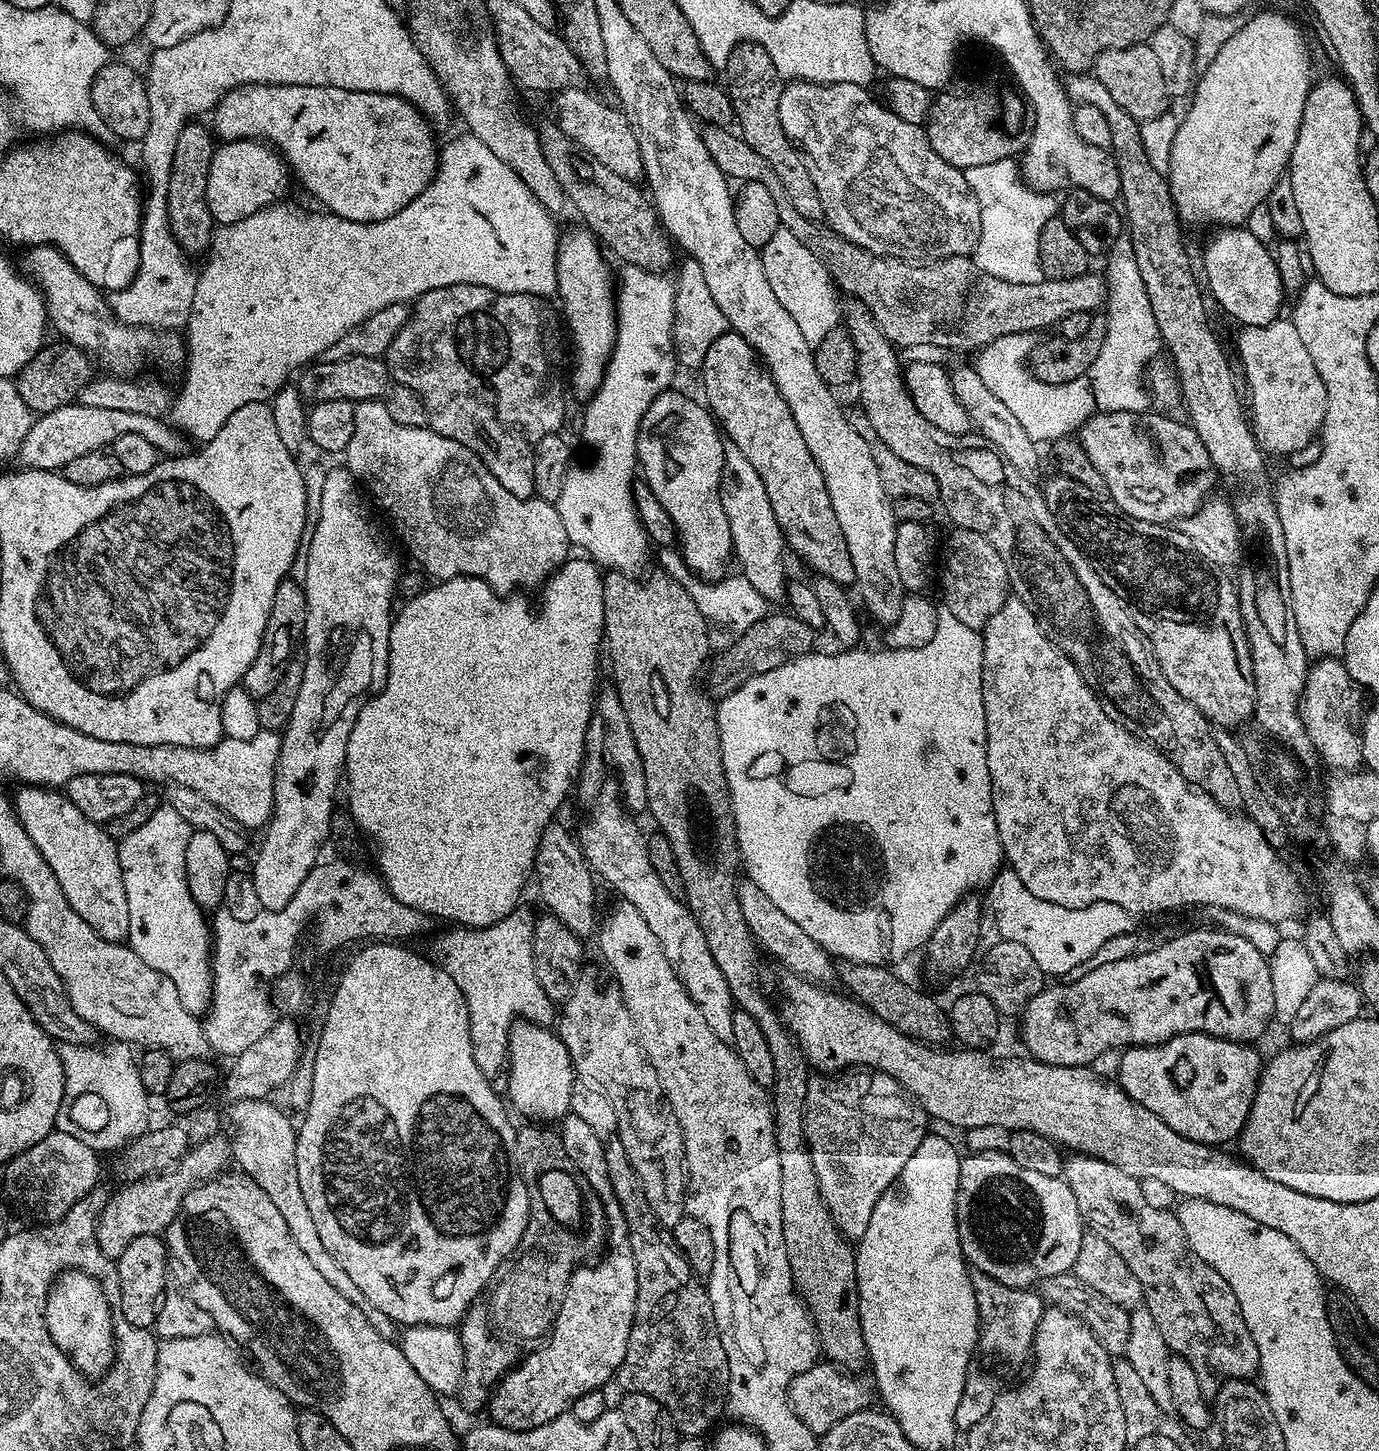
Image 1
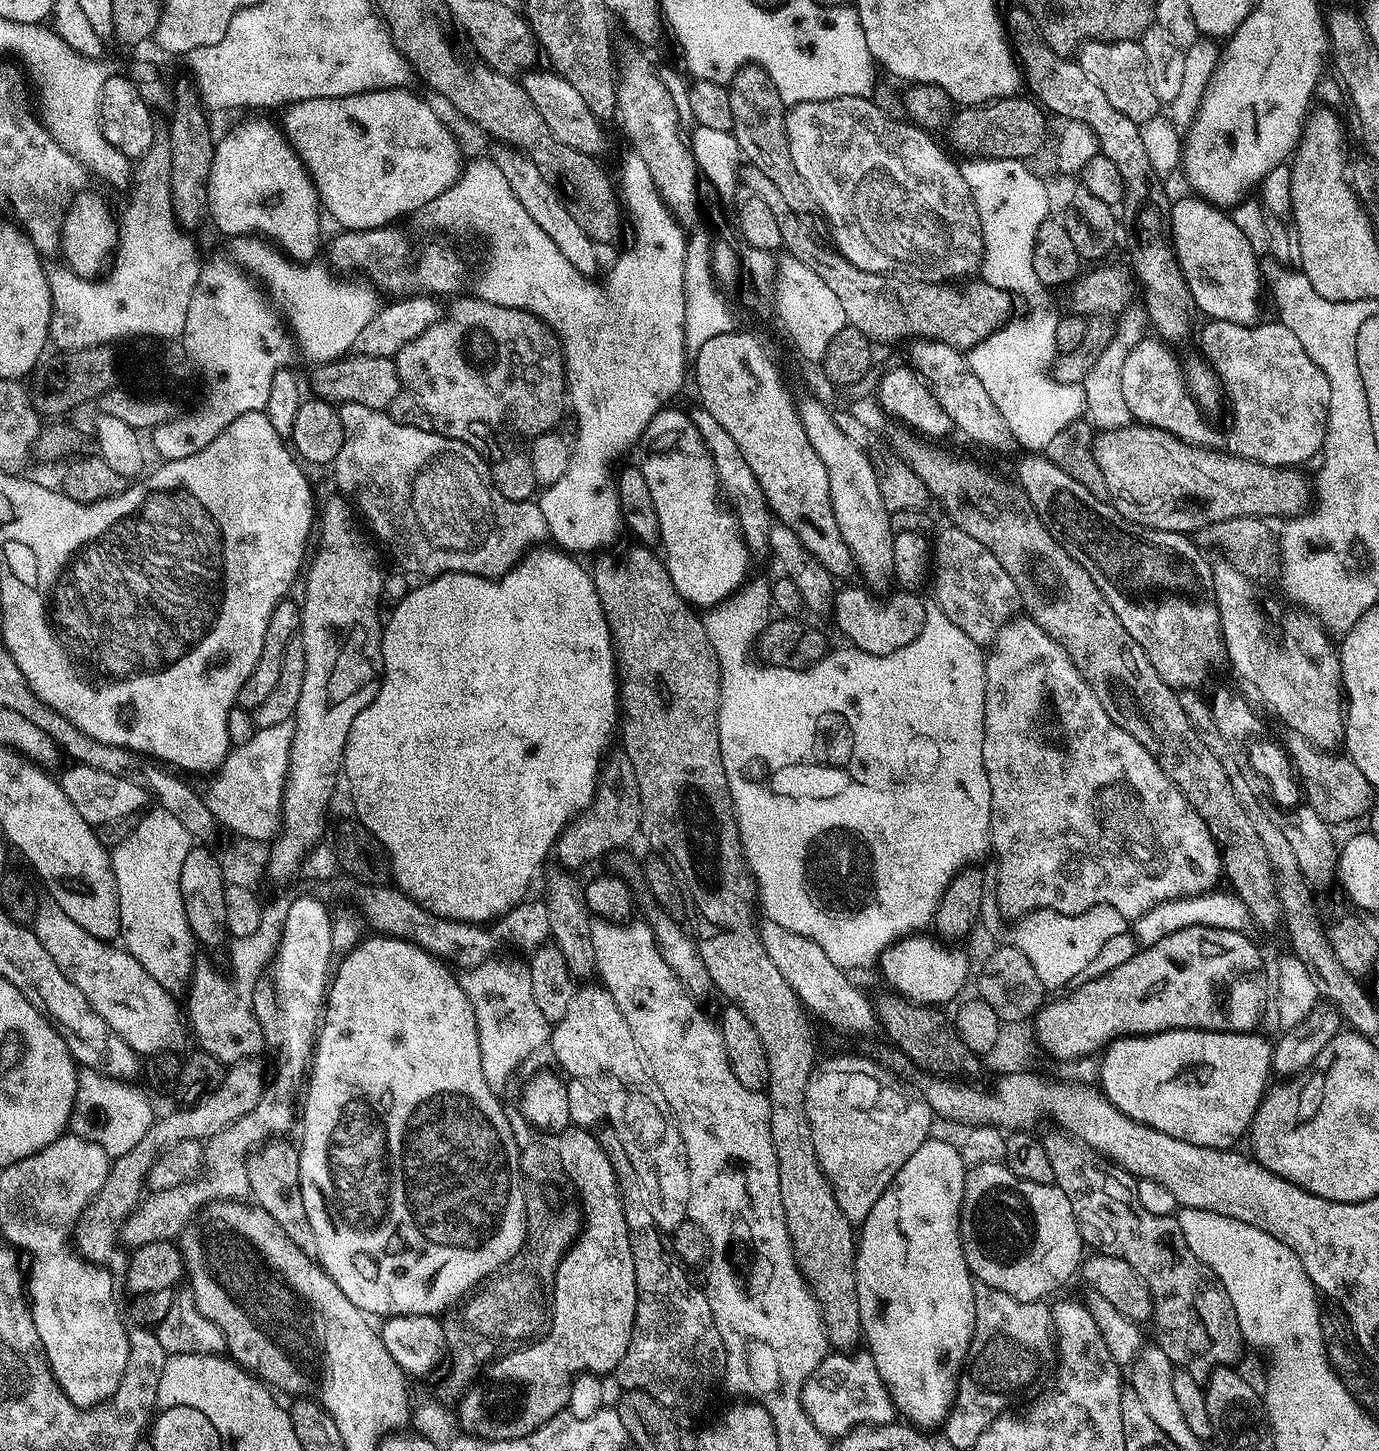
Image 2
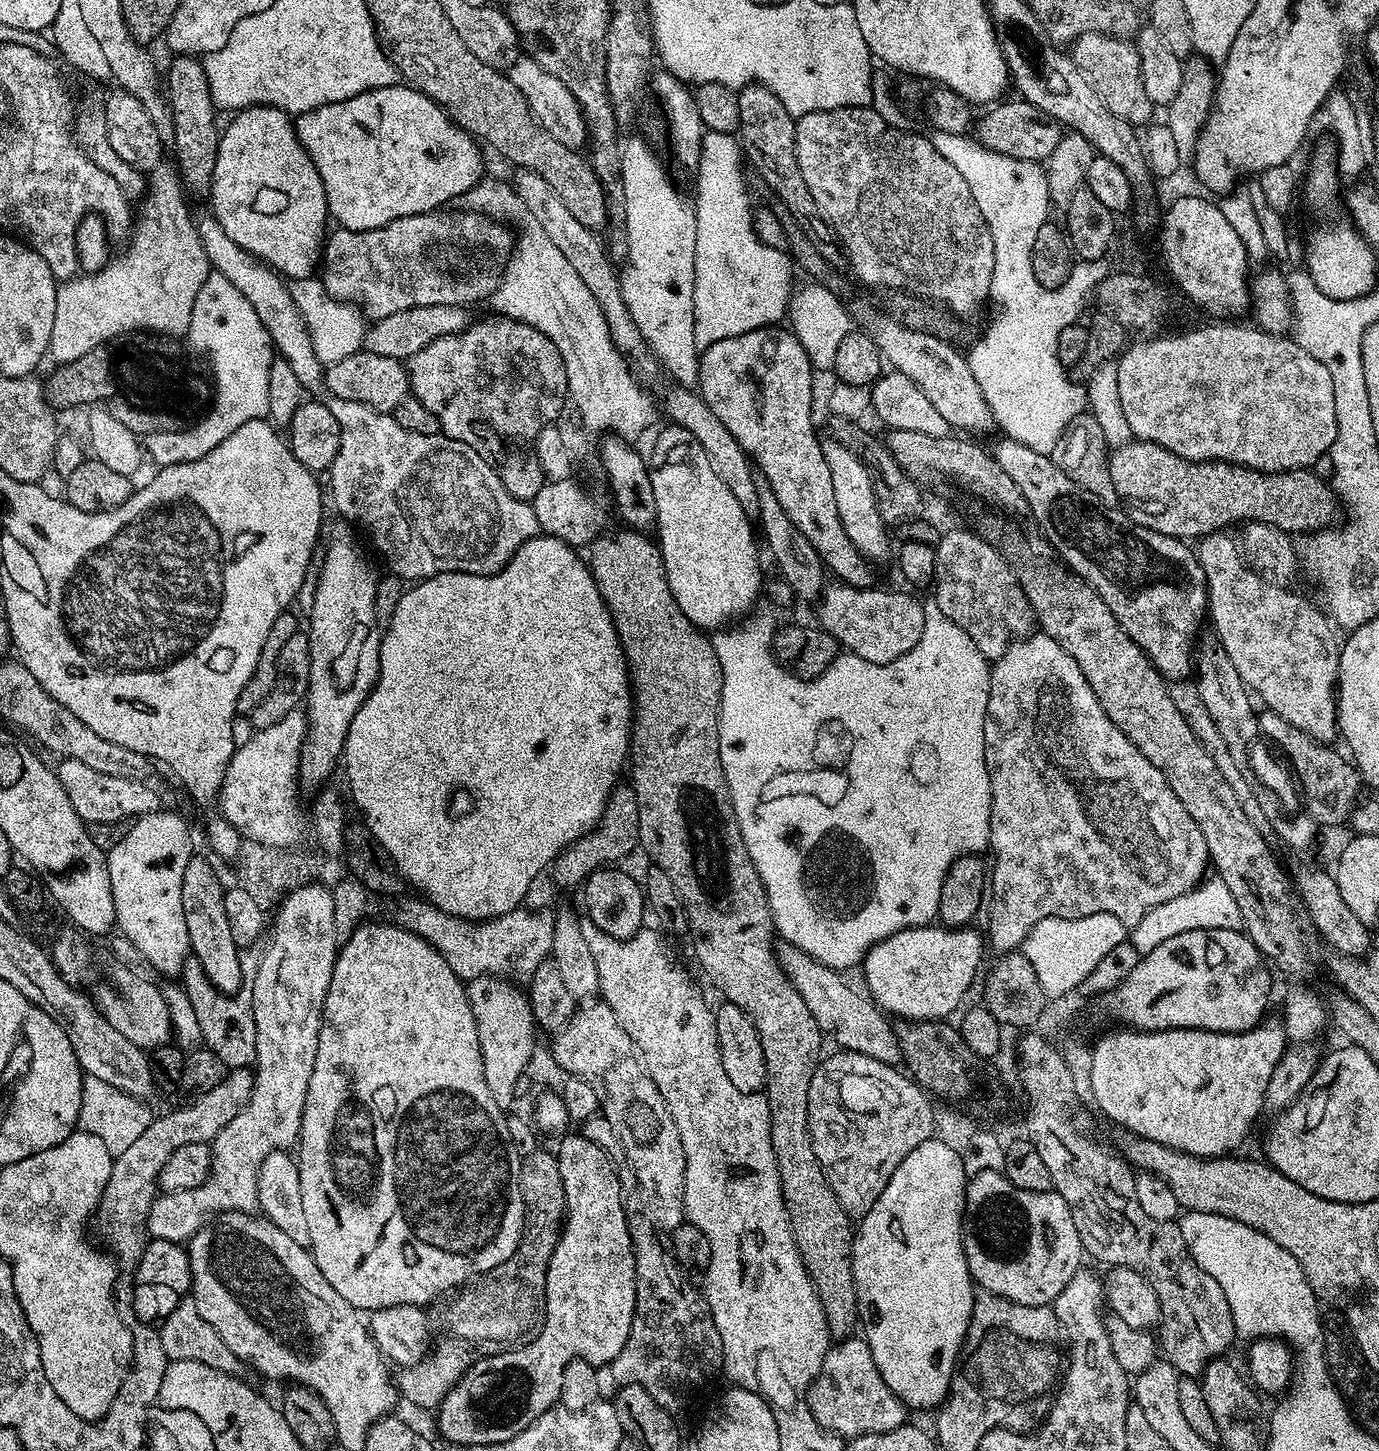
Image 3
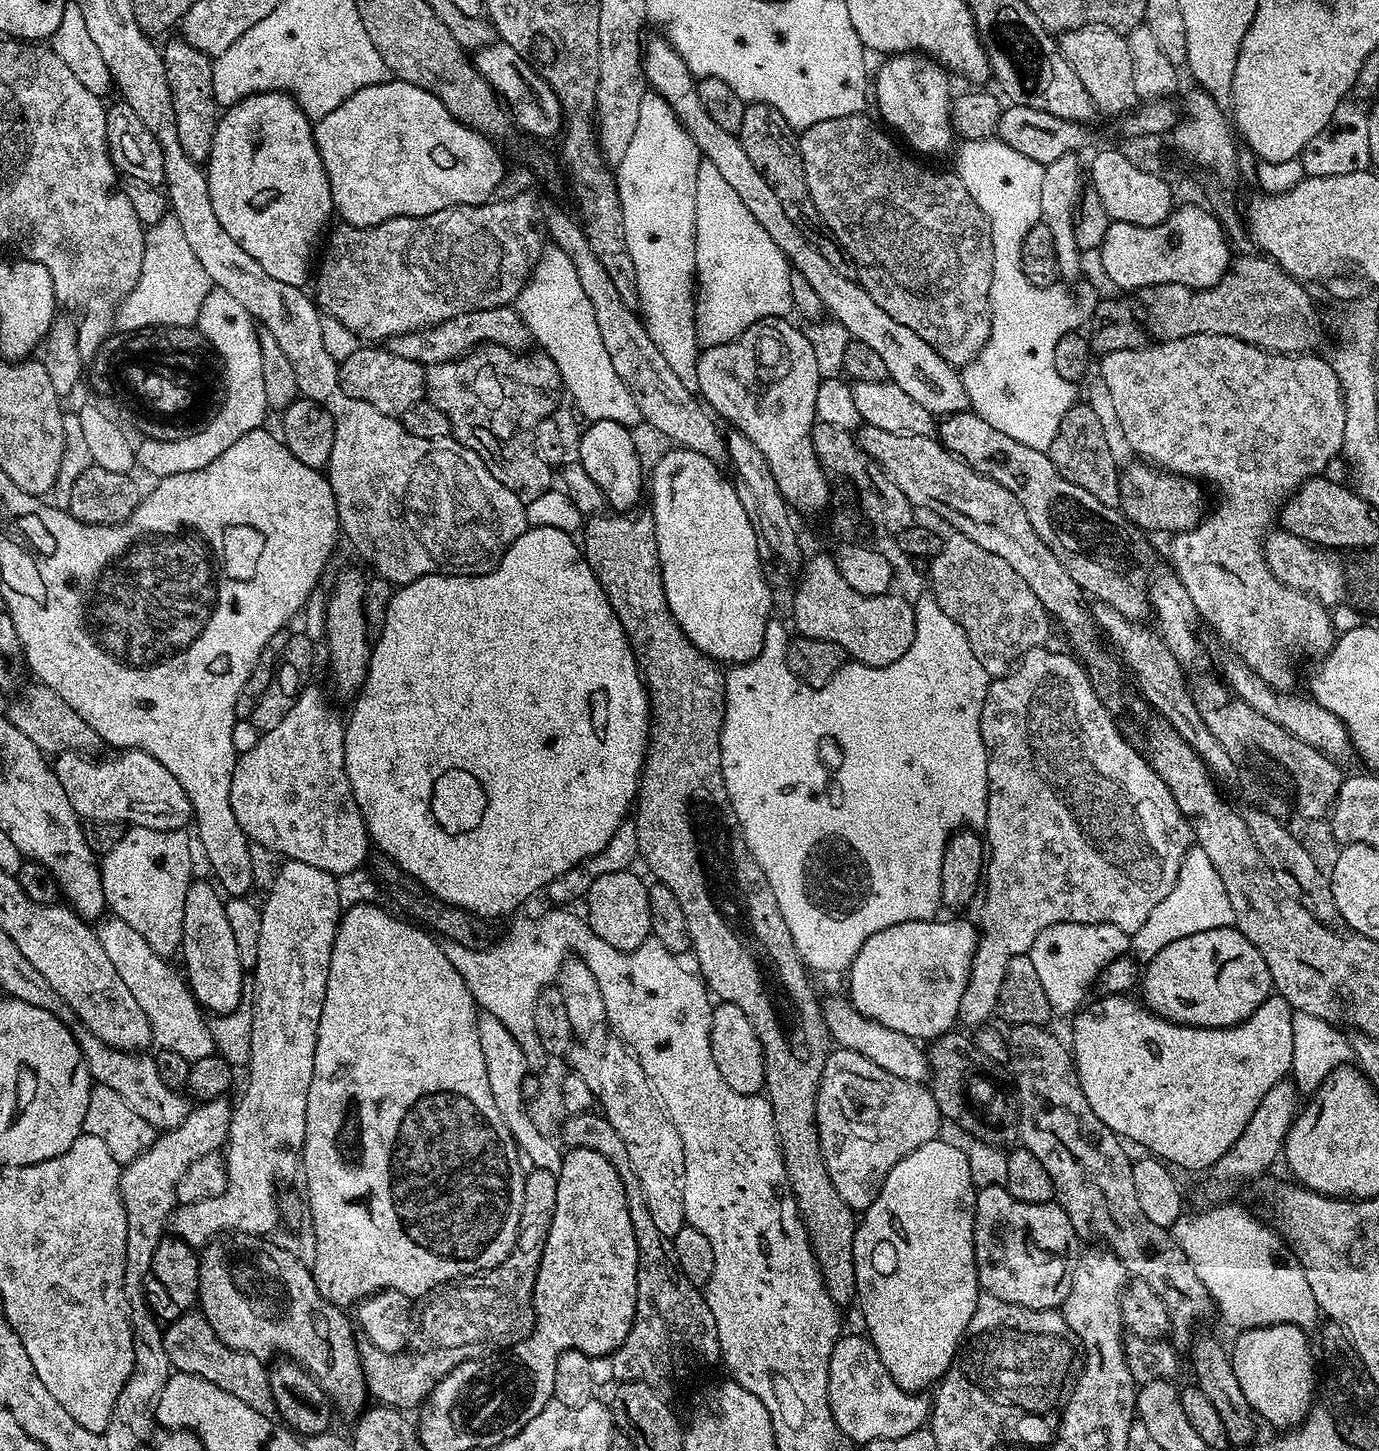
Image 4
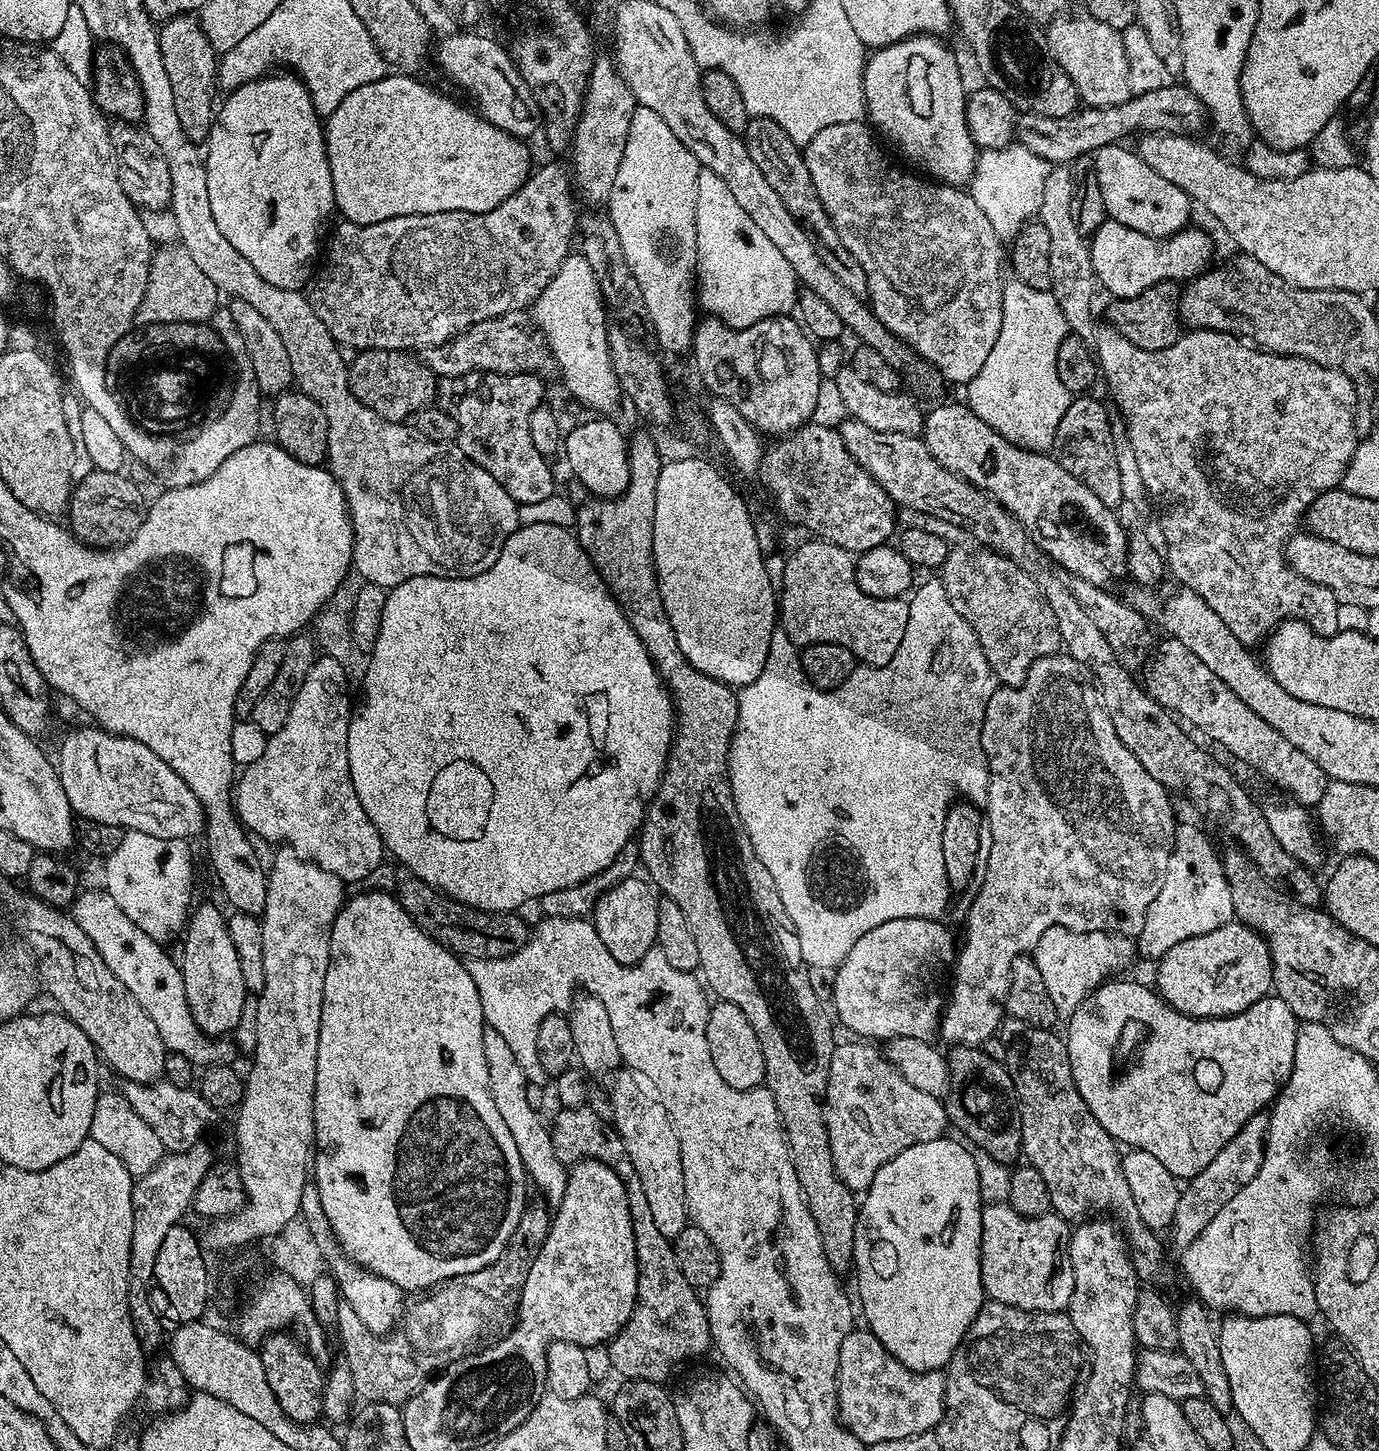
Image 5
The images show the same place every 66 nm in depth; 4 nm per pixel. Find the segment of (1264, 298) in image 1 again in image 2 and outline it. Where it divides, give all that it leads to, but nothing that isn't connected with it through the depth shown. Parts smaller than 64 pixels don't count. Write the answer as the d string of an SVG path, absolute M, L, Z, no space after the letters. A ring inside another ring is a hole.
M1187 194L1172 206L1172 236L1176 247L1176 257L1180 269L1194 294L1194 302L1205 317L1225 320L1235 324L1255 324L1260 312L1260 284L1262 288L1262 264L1256 261L1256 252L1248 241L1248 236L1228 217L1227 211L1200 199L1195 194Z

